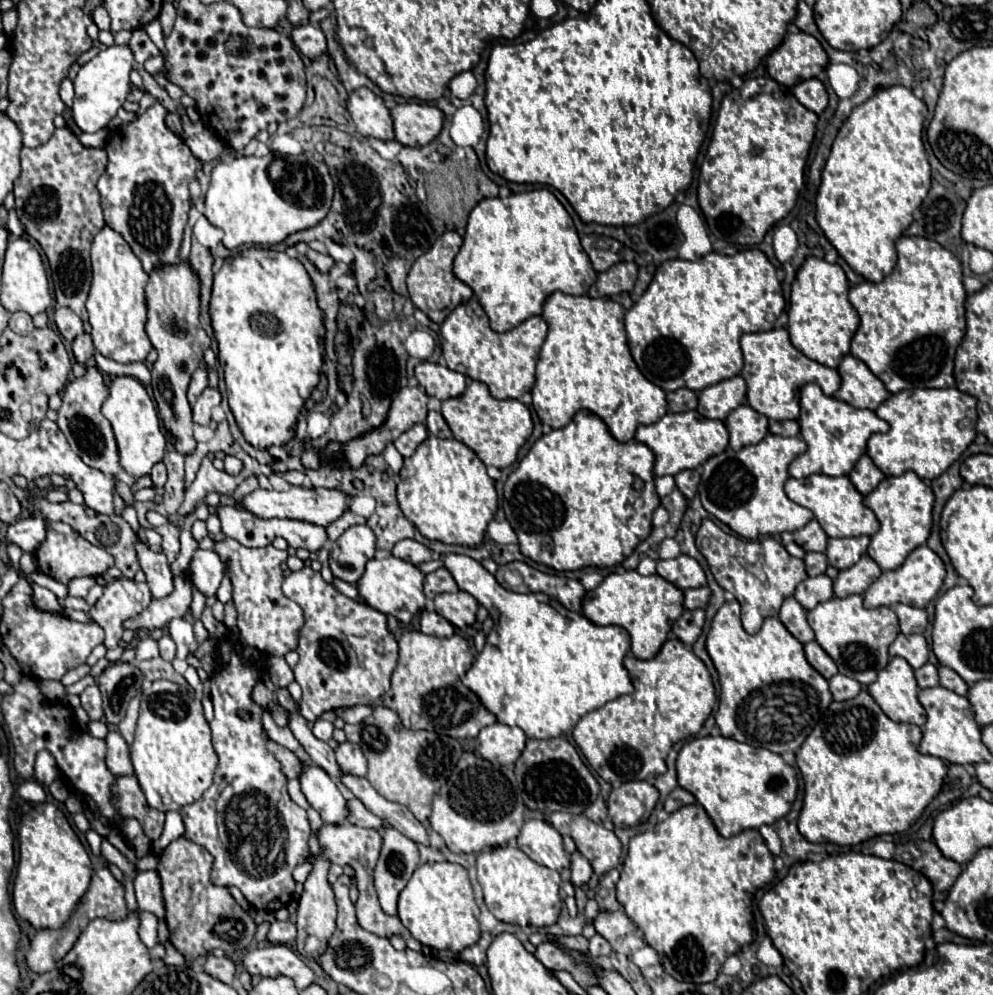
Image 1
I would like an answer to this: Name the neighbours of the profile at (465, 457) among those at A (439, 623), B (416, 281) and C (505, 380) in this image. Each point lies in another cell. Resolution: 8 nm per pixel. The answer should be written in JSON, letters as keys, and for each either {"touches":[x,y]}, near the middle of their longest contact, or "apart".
{"A":"apart","B":"apart","C":"apart"}

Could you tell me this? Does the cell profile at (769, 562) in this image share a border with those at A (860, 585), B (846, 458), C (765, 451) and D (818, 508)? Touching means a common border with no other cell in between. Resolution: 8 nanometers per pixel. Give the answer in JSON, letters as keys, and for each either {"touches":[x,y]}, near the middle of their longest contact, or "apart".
{"A":"apart","B":"apart","C":{"touches":[754,539]},"D":"apart"}

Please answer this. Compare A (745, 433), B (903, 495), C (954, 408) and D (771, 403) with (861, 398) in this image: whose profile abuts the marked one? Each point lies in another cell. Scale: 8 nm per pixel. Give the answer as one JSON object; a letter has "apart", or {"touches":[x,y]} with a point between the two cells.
{"A":"apart","B":"apart","C":{"touches":[881,402]},"D":{"touches":[840,380]}}

